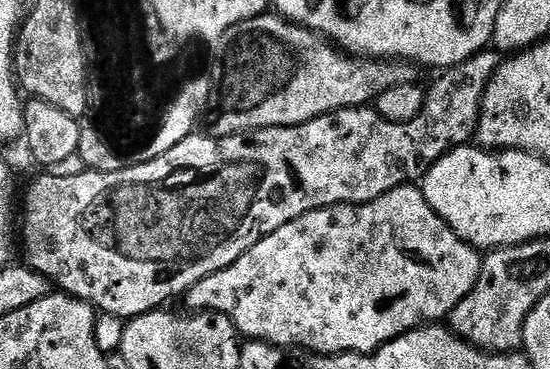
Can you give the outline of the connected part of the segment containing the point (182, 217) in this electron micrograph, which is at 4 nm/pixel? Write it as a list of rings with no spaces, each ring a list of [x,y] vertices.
[[[485,49],[480,51],[477,55],[472,55],[466,61],[462,61],[458,65],[454,65],[453,67],[447,68],[443,72],[444,75],[441,77],[440,80],[437,81],[436,84],[433,85],[431,88],[430,86],[427,88],[426,94],[424,96],[424,108],[422,109],[422,113],[418,117],[414,117],[414,121],[406,121],[405,123],[391,123],[390,121],[386,121],[375,111],[371,106],[365,105],[363,107],[347,107],[346,109],[342,109],[341,111],[335,111],[334,113],[330,113],[329,115],[323,115],[322,117],[318,117],[314,121],[310,121],[309,123],[303,123],[302,125],[298,125],[297,127],[267,127],[266,129],[262,129],[261,131],[250,131],[246,135],[225,135],[223,137],[213,137],[211,134],[205,133],[205,135],[200,135],[201,133],[193,133],[185,137],[182,141],[178,141],[178,145],[174,146],[174,149],[170,149],[170,153],[162,154],[162,157],[156,157],[152,161],[148,161],[145,164],[134,164],[134,165],[125,165],[121,171],[115,171],[114,173],[102,173],[101,171],[90,171],[86,170],[82,173],[78,173],[77,176],[72,177],[56,177],[51,173],[40,173],[44,175],[40,175],[37,177],[36,180],[33,181],[32,184],[28,187],[28,192],[23,192],[22,195],[22,203],[24,199],[24,259],[23,262],[27,264],[27,266],[31,267],[32,270],[37,271],[42,277],[46,277],[48,279],[49,284],[53,288],[59,289],[63,294],[70,295],[74,299],[80,299],[83,303],[89,303],[91,307],[95,307],[97,312],[106,314],[106,315],[113,315],[114,317],[118,317],[119,319],[123,319],[125,321],[131,321],[136,319],[140,315],[145,315],[146,313],[150,313],[151,311],[155,311],[157,309],[163,308],[165,306],[164,303],[167,299],[172,299],[177,295],[177,297],[183,296],[189,289],[192,288],[193,285],[202,281],[206,277],[210,277],[210,273],[218,273],[222,269],[226,269],[230,265],[234,265],[234,261],[238,261],[238,257],[242,257],[242,253],[246,253],[249,249],[251,249],[254,245],[258,245],[258,241],[262,241],[265,239],[270,233],[274,233],[278,229],[282,229],[282,225],[286,225],[290,221],[294,221],[298,217],[302,217],[306,213],[310,213],[311,211],[317,211],[318,209],[322,209],[323,207],[333,207],[334,205],[338,205],[339,203],[369,203],[370,201],[374,201],[378,197],[382,197],[386,193],[390,193],[390,189],[394,189],[395,187],[403,187],[405,185],[412,185],[415,184],[417,181],[423,180],[424,174],[428,172],[432,166],[434,166],[437,161],[441,159],[442,156],[445,155],[448,151],[453,151],[455,147],[462,147],[473,142],[474,136],[476,134],[476,126],[478,125],[478,121],[480,120],[480,106],[482,105],[482,101],[484,100],[484,94],[486,93],[486,89],[488,88],[488,83],[492,79],[492,75],[494,74],[497,69],[499,69],[501,65],[502,59],[499,54],[495,50],[492,49]]]

